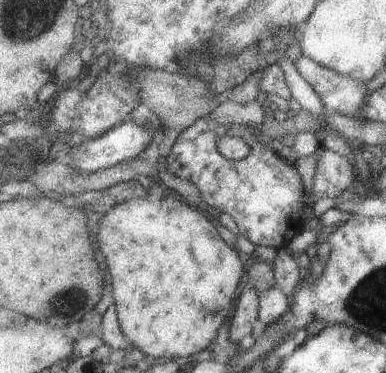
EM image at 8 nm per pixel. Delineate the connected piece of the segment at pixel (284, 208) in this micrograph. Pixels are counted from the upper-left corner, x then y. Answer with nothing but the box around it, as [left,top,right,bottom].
[166,116,306,249]

